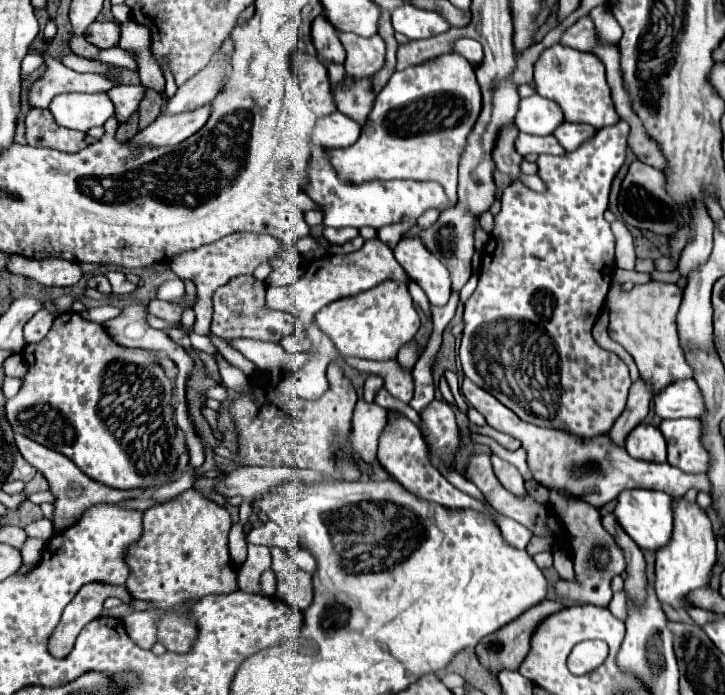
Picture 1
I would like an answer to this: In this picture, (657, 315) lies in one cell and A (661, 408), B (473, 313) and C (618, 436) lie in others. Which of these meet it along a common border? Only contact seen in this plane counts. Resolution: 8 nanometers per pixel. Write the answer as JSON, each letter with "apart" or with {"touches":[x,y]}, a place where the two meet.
{"A":{"touches":[672,382]},"B":{"touches":[607,295]},"C":{"touches":[648,383]}}

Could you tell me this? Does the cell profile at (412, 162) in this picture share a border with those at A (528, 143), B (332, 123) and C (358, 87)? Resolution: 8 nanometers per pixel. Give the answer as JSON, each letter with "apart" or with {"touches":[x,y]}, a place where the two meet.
{"A":"apart","B":{"touches":[350,144]},"C":{"touches":[370,110]}}

